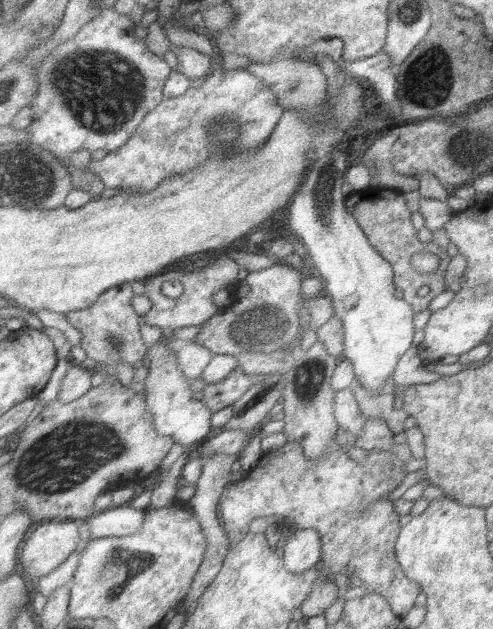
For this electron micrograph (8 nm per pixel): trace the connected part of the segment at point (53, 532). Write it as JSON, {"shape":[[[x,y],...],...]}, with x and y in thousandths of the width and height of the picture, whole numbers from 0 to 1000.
{"shape":[[[103,828],[83,835],[55,860],[39,901],[67,924],[95,917],[124,901],[164,863],[160,828]]]}

